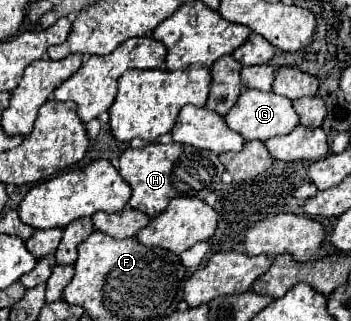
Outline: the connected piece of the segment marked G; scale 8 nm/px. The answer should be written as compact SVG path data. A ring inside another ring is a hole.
M243 90L235 106L225 116L227 126L239 134L243 134L245 140L269 140L271 136L283 136L291 132L299 124L299 114L293 108L293 102L275 94L275 92L259 92L259 90Z

